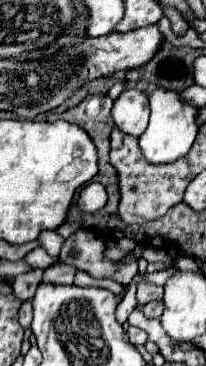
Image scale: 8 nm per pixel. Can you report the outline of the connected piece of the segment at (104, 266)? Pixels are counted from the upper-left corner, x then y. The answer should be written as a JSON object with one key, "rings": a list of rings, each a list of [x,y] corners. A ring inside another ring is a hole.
{"rings":[[[79,228],[63,242],[59,260],[89,272],[95,278],[111,278],[123,286],[131,284],[131,278],[137,274],[137,262],[117,266],[115,262],[109,262],[103,256],[103,250],[103,240],[99,240],[99,236],[93,230]]]}

